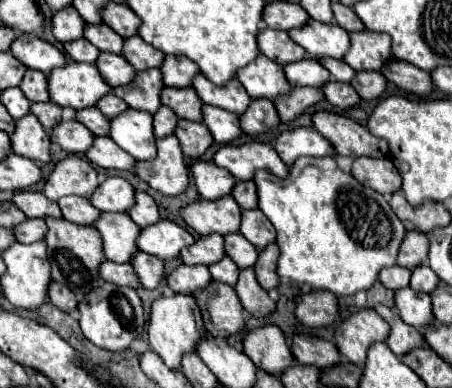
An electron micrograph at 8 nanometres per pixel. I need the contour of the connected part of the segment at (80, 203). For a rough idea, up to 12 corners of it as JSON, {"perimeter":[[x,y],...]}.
{"perimeter":[[60,199],[62,217],[78,225],[94,225],[100,211],[90,199]]}

